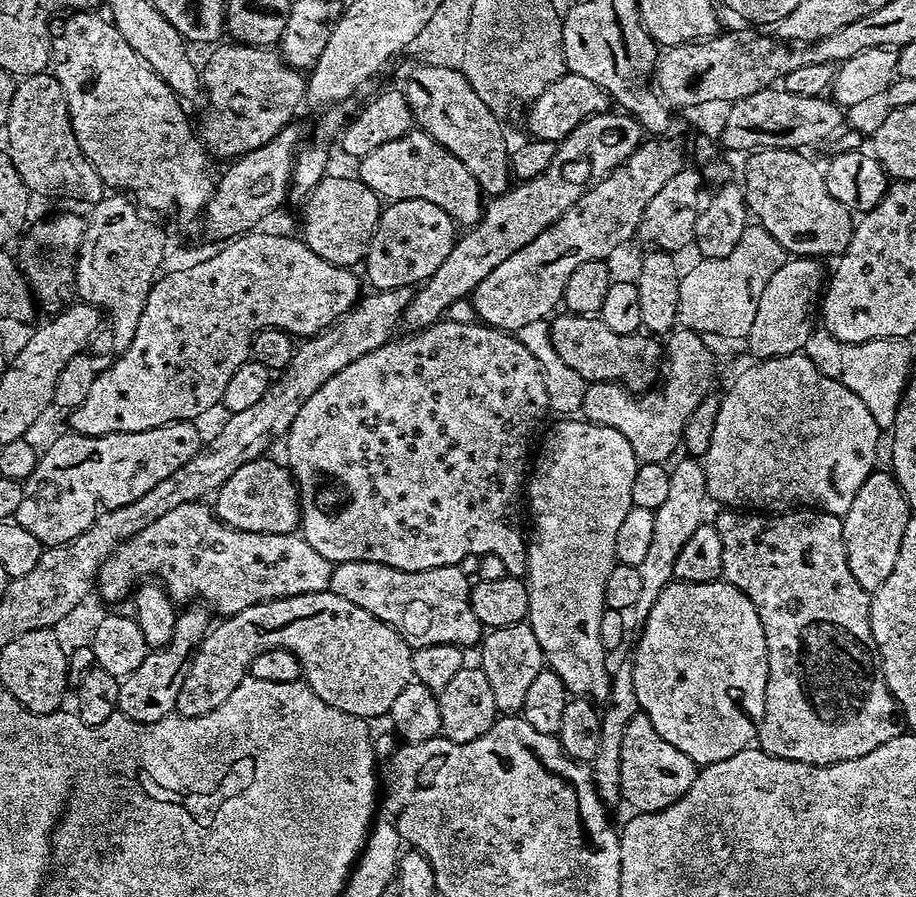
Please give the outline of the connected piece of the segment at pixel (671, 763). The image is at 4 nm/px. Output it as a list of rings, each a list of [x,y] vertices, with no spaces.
[[[643,706],[632,707],[626,714],[624,725],[620,730],[618,749],[620,753],[616,756],[616,768],[620,773],[616,780],[620,783],[620,796],[629,804],[632,810],[647,810],[662,806],[669,798],[683,786],[690,775],[690,762],[670,742],[664,740],[664,735],[658,730],[654,718],[650,715],[647,708]]]

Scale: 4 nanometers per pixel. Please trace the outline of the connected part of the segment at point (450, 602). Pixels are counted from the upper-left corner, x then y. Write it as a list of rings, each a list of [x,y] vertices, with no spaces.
[[[353,560],[343,565],[338,576],[338,588],[343,599],[349,600],[351,604],[362,610],[373,612],[375,616],[381,616],[387,624],[391,624],[394,631],[400,634],[404,647],[409,653],[442,648],[451,652],[457,661],[472,662],[483,653],[490,629],[474,599],[478,581],[472,575],[471,567],[464,565],[463,568],[462,565],[463,563],[457,562],[433,568],[399,568],[381,560],[374,562]]]

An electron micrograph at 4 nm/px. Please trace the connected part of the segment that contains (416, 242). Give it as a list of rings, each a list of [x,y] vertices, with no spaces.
[[[406,200],[397,203],[396,206],[393,212],[385,214],[380,225],[377,223],[369,231],[362,253],[362,260],[368,273],[380,286],[384,284],[407,286],[418,282],[426,274],[433,272],[444,261],[449,251],[448,225],[433,208],[420,204],[417,200]]]

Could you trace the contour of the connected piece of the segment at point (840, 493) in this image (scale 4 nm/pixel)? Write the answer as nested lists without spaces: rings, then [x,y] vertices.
[[[797,350],[784,353],[770,354],[768,357],[758,357],[757,360],[749,360],[742,365],[734,374],[726,394],[722,398],[722,406],[718,410],[718,422],[714,422],[714,434],[710,434],[710,442],[706,446],[706,454],[698,466],[698,483],[700,491],[703,493],[703,503],[718,508],[725,508],[728,512],[740,514],[772,514],[775,508],[788,510],[793,506],[811,506],[817,512],[825,512],[827,516],[842,518],[851,508],[852,503],[863,491],[862,484],[867,480],[868,474],[872,470],[872,463],[876,460],[876,435],[878,429],[875,422],[870,418],[866,406],[850,394],[840,384],[836,384],[828,376],[827,371],[819,368],[810,357],[807,351]]]

